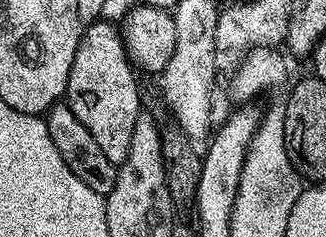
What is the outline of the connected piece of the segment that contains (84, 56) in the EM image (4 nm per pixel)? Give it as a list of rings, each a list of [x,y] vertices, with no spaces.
[[[105,18],[94,20],[77,41],[77,53],[71,62],[65,96],[75,118],[87,126],[87,134],[95,138],[107,162],[115,166],[127,158],[131,138],[135,134],[135,122],[143,115],[141,92],[133,75],[135,69],[125,55],[125,44],[121,41],[118,25],[108,24]]]

